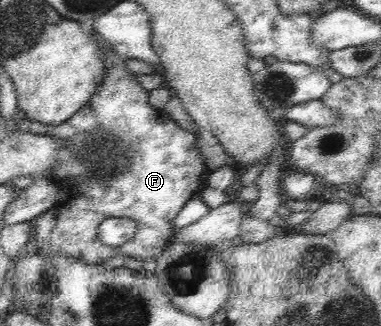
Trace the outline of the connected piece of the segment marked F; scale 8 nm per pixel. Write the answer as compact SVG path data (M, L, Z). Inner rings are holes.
M103 39L100 40L100 46L104 48L104 64L106 64L106 75L103 83L98 87L98 90L94 92L94 95L84 103L82 109L78 109L70 119L66 120L60 125L49 126L46 134L58 140L58 153L56 153L56 171L50 178L56 186L58 186L57 202L54 207L56 208L56 225L54 229L50 231L50 235L46 237L46 248L50 248L55 254L66 256L68 259L78 259L80 262L100 264L102 261L110 259L117 255L122 257L134 257L138 260L150 260L157 259L157 256L164 249L164 246L168 244L168 241L174 236L176 229L173 226L173 219L177 213L184 207L184 204L190 197L196 195L204 188L204 183L209 178L210 169L205 164L205 160L202 159L198 148L196 147L195 134L191 131L182 129L178 124L169 122L165 112L158 109L154 109L149 104L149 91L142 88L142 85L138 82L138 79L134 76L134 73L130 72L127 68L125 60L122 59L117 53L111 49L108 43L105 43ZM111 217L123 217L132 218L137 222L137 230L132 239L125 241L121 246L107 246L101 242L98 237L99 225L108 218Z

